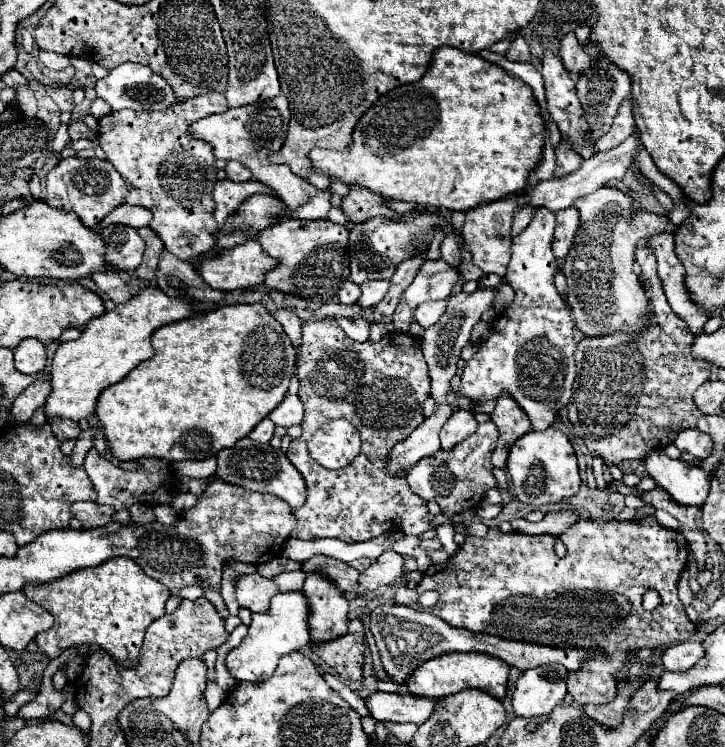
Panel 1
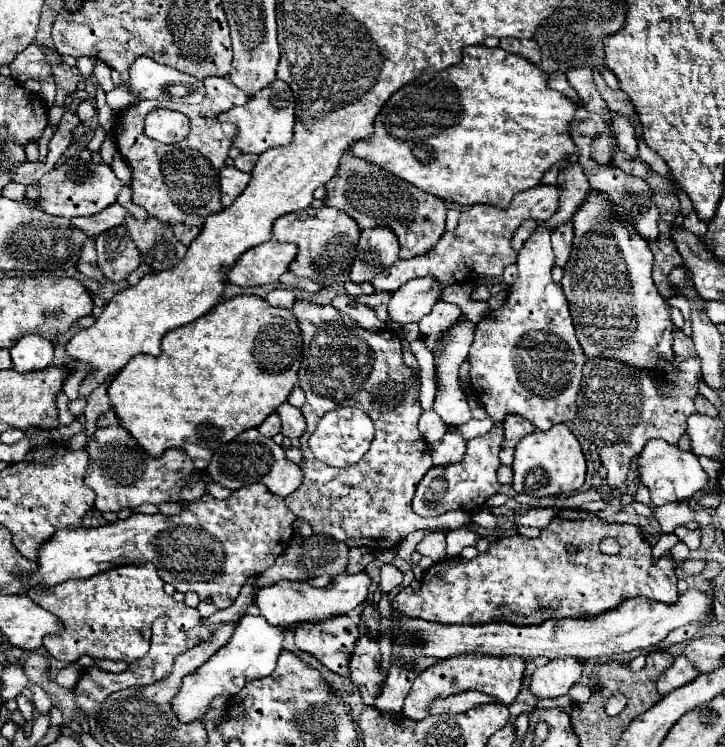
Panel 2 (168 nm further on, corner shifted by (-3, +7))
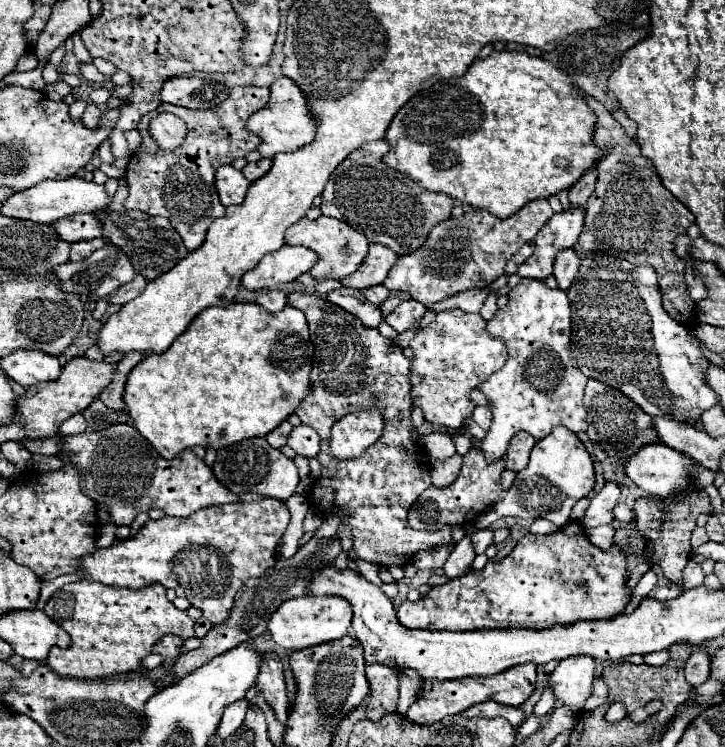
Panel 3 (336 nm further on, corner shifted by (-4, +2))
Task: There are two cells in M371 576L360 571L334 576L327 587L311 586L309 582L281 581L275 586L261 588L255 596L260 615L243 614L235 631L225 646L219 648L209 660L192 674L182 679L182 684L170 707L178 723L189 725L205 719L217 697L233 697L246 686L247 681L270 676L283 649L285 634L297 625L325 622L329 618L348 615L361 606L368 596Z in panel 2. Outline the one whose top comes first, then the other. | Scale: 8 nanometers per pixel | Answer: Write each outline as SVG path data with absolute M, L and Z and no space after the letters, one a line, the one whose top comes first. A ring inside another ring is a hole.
M360 571L353 574L334 576L327 587L311 586L309 582L281 581L275 586L261 588L255 596L256 605L271 626L293 630L297 625L309 622L325 622L329 618L348 615L348 612L361 606L368 596L371 576Z
M243 614L237 625L228 643L219 648L198 670L186 675L178 693L170 699L171 710L181 725L201 722L213 707L214 699L236 696L247 681L270 676L274 672L288 630L271 626L261 615L251 614Z

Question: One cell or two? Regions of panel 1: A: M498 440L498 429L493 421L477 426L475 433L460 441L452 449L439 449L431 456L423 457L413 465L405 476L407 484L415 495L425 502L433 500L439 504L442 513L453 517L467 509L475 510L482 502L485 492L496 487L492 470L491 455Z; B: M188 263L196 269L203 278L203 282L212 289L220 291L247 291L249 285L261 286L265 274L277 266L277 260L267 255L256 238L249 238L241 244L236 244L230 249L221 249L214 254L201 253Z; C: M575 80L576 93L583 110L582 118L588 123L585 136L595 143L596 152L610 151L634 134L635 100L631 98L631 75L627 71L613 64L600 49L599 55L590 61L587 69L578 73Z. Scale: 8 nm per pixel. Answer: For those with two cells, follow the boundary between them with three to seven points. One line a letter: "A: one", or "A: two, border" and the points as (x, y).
A: one
B: one
C: two, border (630, 98), (628, 97), (618, 106), (609, 130), (594, 142)

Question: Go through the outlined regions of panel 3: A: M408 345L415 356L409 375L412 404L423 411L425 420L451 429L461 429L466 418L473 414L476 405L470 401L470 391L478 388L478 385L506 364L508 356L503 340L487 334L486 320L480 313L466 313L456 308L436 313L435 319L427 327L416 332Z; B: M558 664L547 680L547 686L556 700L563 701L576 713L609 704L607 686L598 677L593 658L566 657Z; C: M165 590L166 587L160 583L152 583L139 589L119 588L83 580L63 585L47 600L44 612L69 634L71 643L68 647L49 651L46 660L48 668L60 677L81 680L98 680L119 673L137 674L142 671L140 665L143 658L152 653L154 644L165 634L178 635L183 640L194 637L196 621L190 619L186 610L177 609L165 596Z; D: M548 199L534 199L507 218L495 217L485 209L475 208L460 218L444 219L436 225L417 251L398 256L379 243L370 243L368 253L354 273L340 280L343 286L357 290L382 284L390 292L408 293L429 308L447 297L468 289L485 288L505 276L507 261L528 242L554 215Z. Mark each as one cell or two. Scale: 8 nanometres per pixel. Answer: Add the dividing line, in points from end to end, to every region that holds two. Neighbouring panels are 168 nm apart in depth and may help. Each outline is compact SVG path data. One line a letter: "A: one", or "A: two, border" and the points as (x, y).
A: one
B: two, border (597, 675), (592, 682), (592, 691), (584, 701), (584, 709)
C: one
D: two, border (399, 256), (390, 267), (382, 283)

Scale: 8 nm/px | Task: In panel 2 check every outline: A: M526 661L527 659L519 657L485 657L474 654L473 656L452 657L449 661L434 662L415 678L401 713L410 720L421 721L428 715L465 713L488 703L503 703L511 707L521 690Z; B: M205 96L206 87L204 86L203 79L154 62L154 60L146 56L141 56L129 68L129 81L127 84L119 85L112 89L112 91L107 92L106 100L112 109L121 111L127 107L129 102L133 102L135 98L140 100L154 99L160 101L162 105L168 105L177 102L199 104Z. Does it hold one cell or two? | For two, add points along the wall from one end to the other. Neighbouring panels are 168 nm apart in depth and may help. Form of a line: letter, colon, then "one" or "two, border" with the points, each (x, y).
A: two, border (500, 702), (481, 691), (461, 691), (452, 696), (439, 697), (430, 706), (430, 714)
B: one

